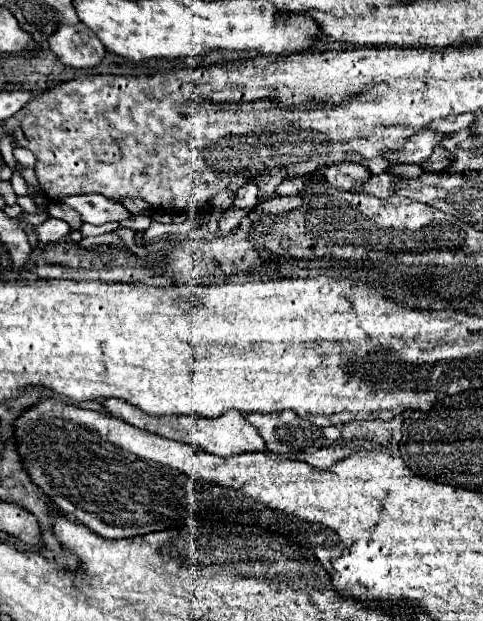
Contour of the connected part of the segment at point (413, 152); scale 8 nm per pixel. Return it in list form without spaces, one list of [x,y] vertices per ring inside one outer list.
[[[422,130],[414,138],[408,140],[406,148],[402,152],[386,152],[384,160],[390,164],[422,164],[436,146],[440,146],[444,140],[448,140],[448,134],[436,132],[436,130]]]

